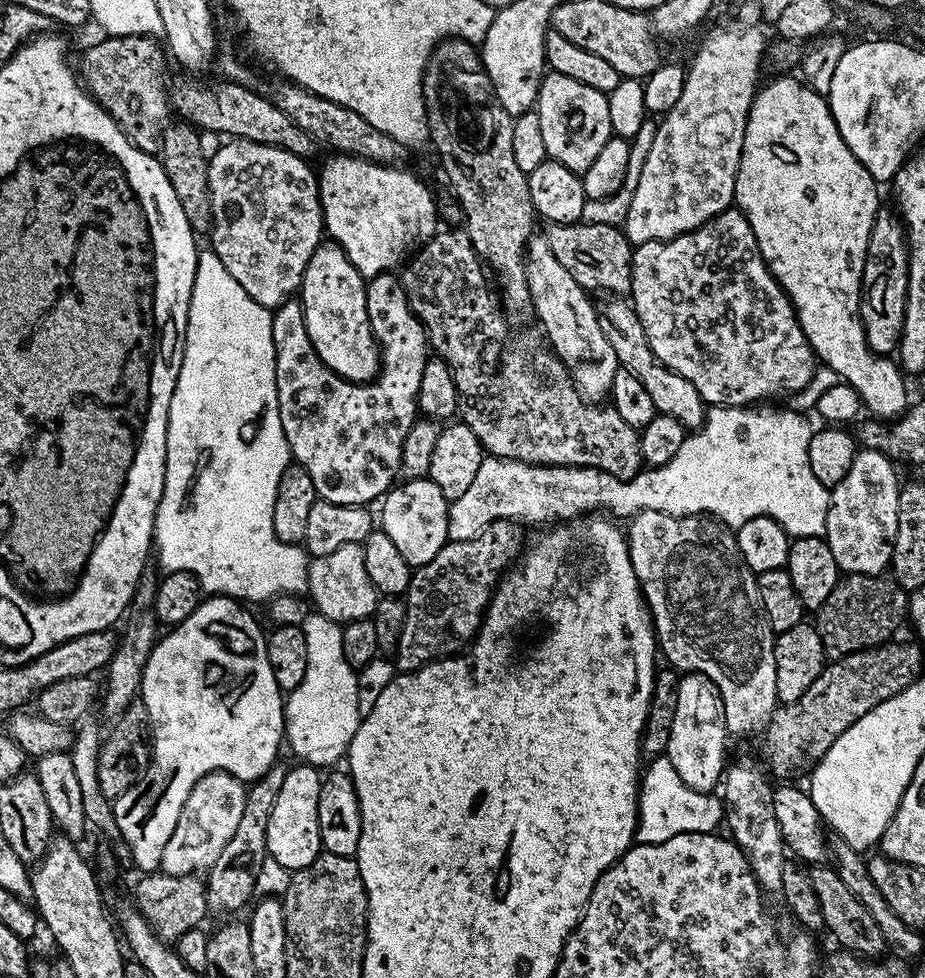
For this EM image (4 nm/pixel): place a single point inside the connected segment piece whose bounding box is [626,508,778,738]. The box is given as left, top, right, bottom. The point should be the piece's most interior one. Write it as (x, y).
(704, 602)

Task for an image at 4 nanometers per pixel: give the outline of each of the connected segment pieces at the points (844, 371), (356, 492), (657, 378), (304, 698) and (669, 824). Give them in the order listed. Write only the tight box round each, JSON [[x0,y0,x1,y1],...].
[[734,74,909,422],[272,272,430,505],[596,295,706,430],[285,612,394,768],[636,754,726,844]]

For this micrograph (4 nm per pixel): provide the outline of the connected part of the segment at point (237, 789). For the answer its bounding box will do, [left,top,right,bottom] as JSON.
[160,772,248,876]

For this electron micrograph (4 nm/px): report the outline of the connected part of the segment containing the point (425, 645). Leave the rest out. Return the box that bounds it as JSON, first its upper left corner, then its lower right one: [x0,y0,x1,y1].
[394,519,525,673]

